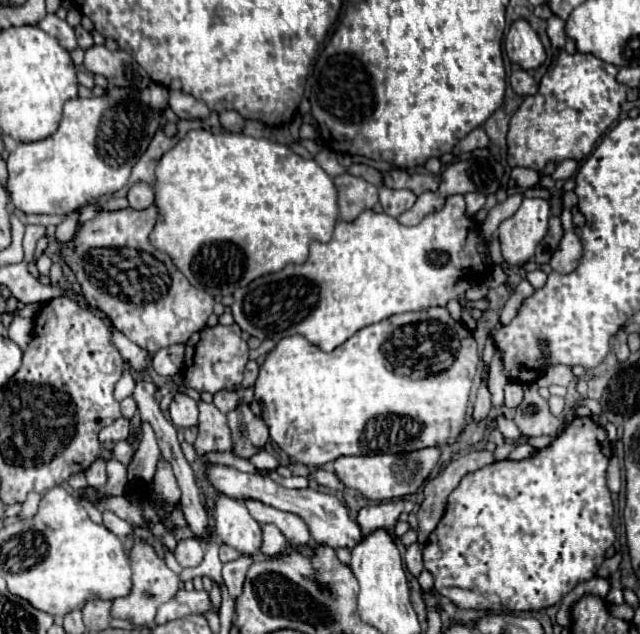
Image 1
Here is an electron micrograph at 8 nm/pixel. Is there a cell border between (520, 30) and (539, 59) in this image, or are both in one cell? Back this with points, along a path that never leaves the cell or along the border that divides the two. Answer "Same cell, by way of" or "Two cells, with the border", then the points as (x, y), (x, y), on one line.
Same cell, by way of (538, 51)

